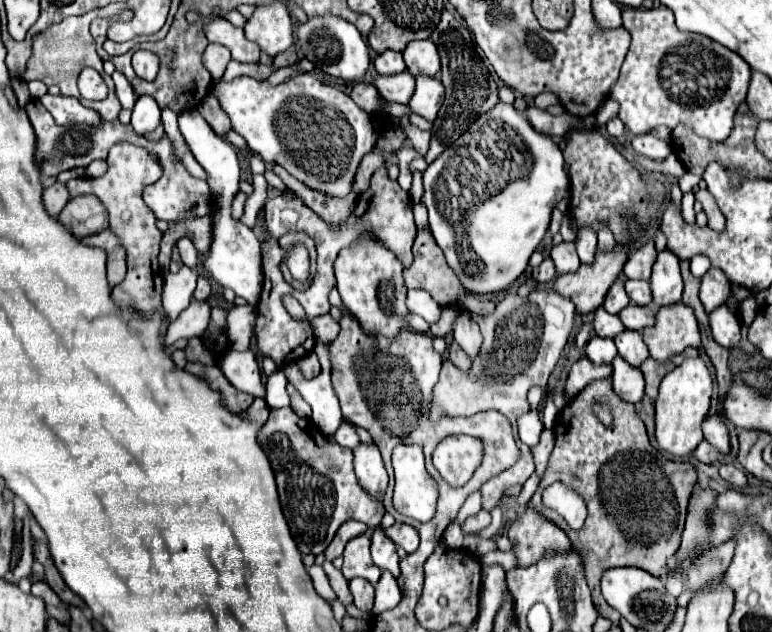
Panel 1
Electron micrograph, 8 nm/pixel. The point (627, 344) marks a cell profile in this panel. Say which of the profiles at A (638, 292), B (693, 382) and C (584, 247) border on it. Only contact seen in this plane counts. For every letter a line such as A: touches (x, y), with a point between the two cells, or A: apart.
A: apart
B: apart
C: apart

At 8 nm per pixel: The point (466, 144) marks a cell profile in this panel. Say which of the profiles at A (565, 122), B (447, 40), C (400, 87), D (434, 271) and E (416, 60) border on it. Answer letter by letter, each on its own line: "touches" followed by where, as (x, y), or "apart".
A: touches (536, 129)
B: touches (463, 132)
C: apart
D: touches (445, 258)
E: apart

